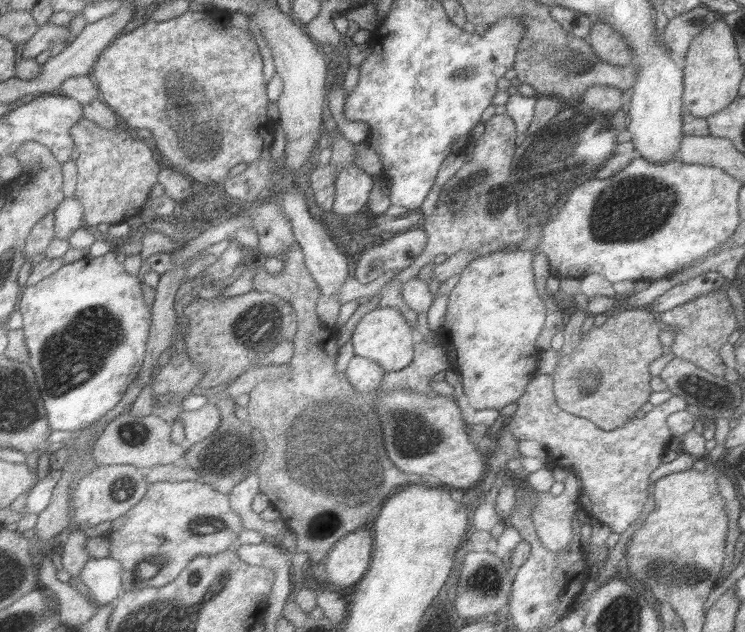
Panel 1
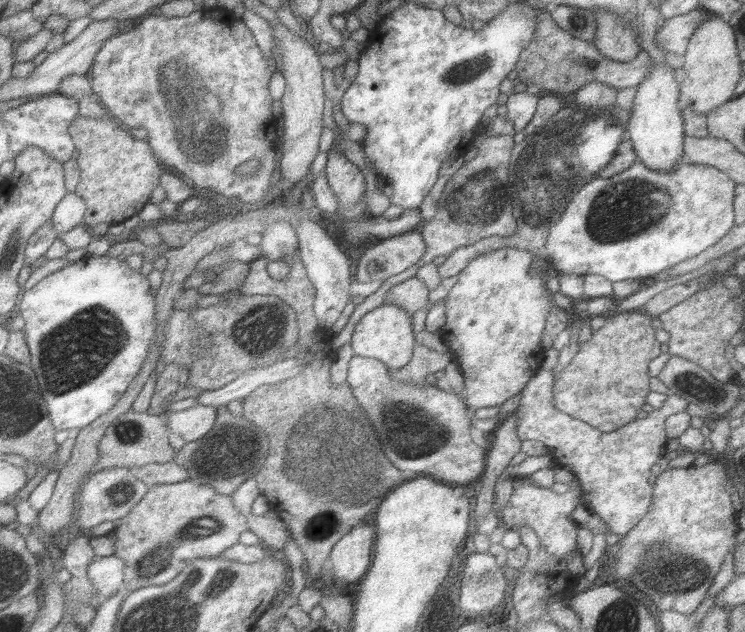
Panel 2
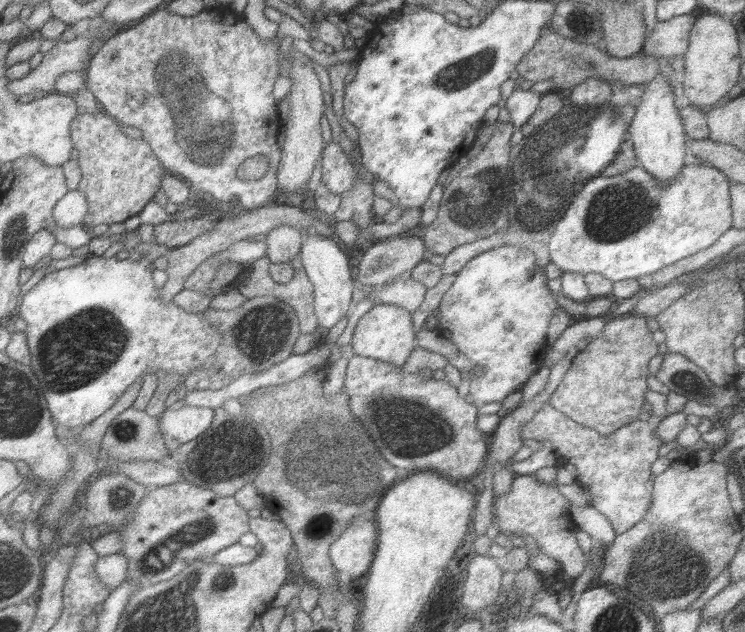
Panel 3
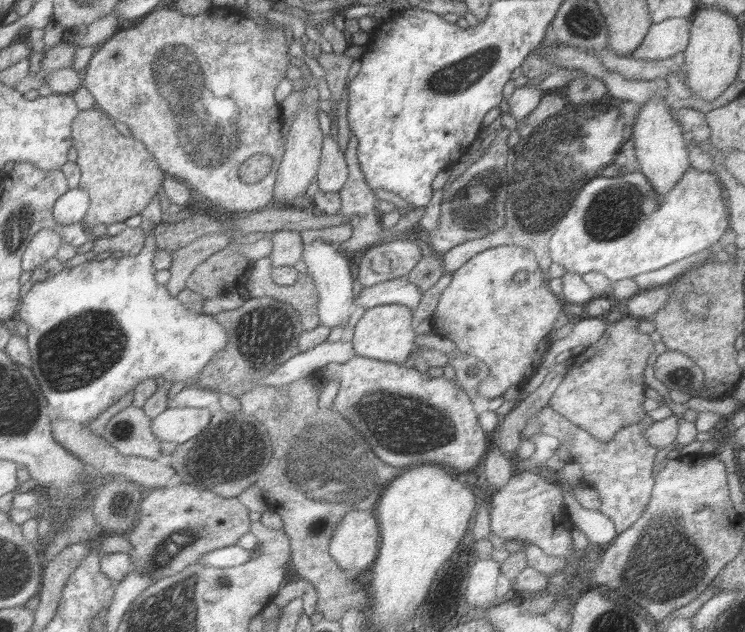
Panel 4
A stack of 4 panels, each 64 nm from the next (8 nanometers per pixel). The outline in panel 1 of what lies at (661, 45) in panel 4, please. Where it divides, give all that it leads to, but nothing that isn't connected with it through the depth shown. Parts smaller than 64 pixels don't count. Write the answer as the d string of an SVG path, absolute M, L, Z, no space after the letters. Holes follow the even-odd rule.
M697 6L685 14L679 14L675 18L671 18L663 30L663 44L669 52L673 52L673 56L677 60L683 62L683 58L687 56L689 44L695 36L699 36L705 28L709 28L711 24L715 24L719 18L725 18L725 14Z

